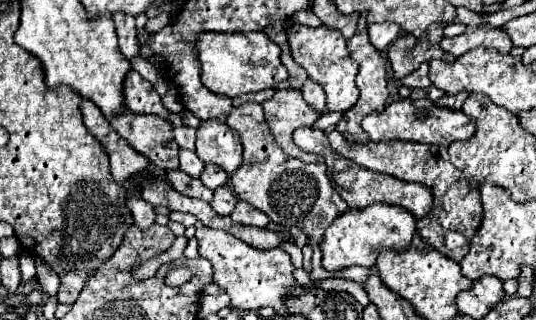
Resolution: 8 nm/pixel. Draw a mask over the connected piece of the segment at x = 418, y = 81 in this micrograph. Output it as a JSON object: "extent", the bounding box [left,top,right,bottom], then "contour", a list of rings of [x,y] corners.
{"extent":[402,63,432,87],"contour":[[[422,63],[416,71],[412,71],[410,75],[406,75],[404,79],[402,79],[402,85],[406,85],[406,87],[430,87],[432,83],[430,83],[430,79],[428,79],[428,63]]]}

